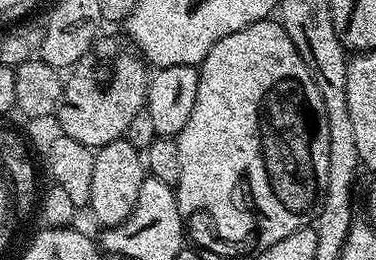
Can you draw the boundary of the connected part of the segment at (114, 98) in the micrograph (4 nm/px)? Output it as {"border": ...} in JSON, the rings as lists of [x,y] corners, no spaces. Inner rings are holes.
{"border":[[[100,36],[90,51],[76,65],[71,66],[63,83],[63,98],[57,110],[58,132],[69,139],[77,139],[77,143],[85,143],[85,147],[92,151],[100,149],[105,143],[120,140],[126,134],[133,115],[144,109],[147,100],[148,66],[142,56],[120,37]]]}

